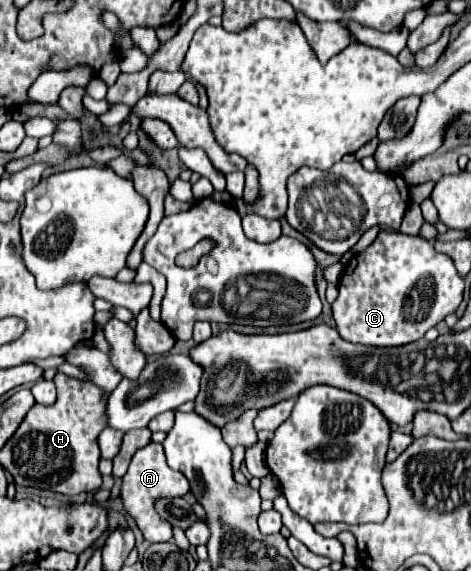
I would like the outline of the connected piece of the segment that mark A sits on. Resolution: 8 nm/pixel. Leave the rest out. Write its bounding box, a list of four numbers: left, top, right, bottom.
[120,443,190,543]

